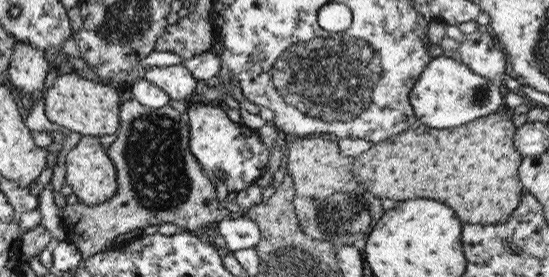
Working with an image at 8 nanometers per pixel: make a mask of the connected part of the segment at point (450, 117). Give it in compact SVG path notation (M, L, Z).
M445 54L431 58L410 88L408 99L414 117L422 125L434 129L448 129L503 109L503 96L501 83L492 82L470 71L454 55Z

